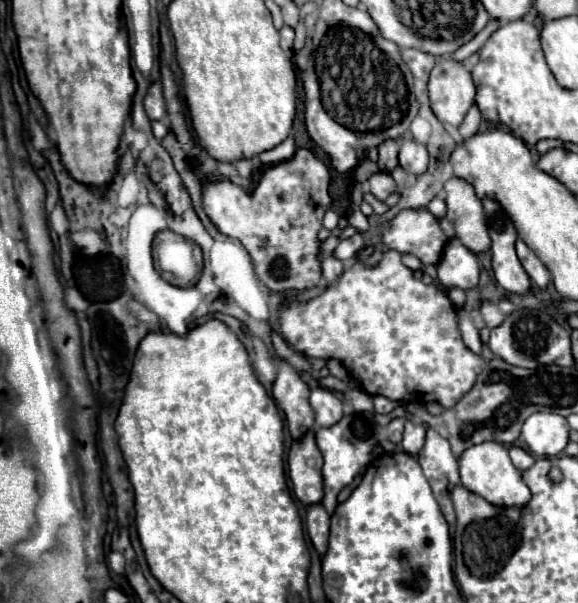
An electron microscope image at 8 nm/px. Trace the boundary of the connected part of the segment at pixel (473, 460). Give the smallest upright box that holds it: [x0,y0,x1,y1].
[459,442,531,508]

